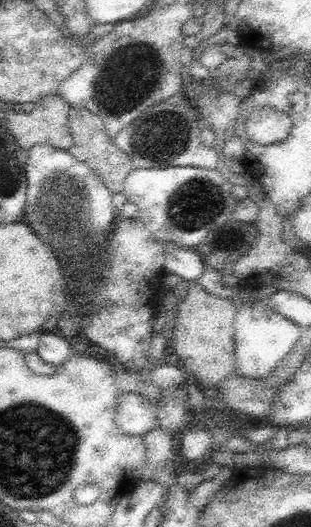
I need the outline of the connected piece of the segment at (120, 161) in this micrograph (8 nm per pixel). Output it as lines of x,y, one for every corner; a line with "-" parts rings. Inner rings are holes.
71,107
68,113
68,127
73,139
73,146
68,150
69,154
90,167
91,174
98,175
102,184
107,186
113,195
120,193
123,190
124,179
133,170
132,159
118,149
108,137
102,115
84,107

